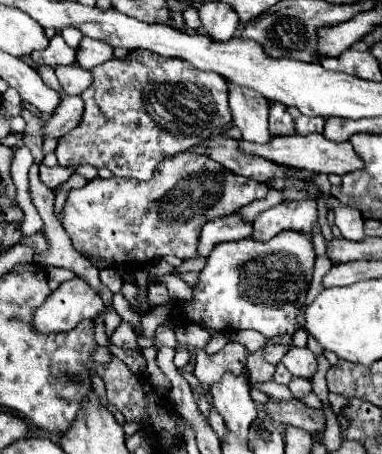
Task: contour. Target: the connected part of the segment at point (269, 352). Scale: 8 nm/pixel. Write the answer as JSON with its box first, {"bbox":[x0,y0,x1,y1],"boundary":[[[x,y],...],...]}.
{"bbox":[263,344,285,364],"boundary":[[[273,344],[273,346],[263,348],[263,358],[271,364],[279,364],[283,354],[285,354],[285,346],[281,346],[281,344]]]}

